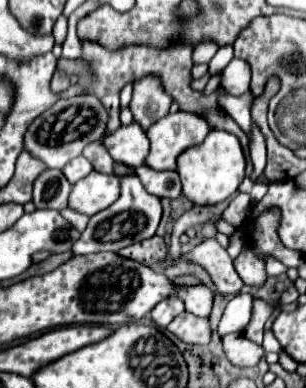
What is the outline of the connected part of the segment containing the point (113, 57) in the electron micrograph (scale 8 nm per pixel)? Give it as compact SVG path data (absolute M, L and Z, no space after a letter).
M83 40L81 42L81 50L83 50L83 58L79 60L59 60L57 62L57 68L59 72L67 74L69 78L71 76L77 76L77 84L89 94L89 96L95 96L101 100L101 104L105 106L107 114L109 114L109 122L107 122L107 130L105 134L111 134L115 132L115 128L119 128L119 108L120 99L119 92L121 88L127 84L127 82L135 82L135 80L141 80L143 76L147 74L157 74L161 76L163 80L163 86L165 90L171 94L171 98L179 104L181 110L185 112L197 112L201 116L207 118L209 124L213 124L213 128L217 130L225 130L225 132L231 132L239 138L241 146L243 146L243 152L247 154L247 176L251 176L251 158L249 158L249 138L247 134L239 128L239 124L229 118L229 114L225 110L221 110L217 98L223 96L223 88L217 88L213 94L205 96L203 92L197 92L191 88L191 82L193 82L193 76L191 76L191 68L193 68L193 46L191 44L179 44L179 42L173 42L169 44L167 48L153 48L153 46L147 46L147 44L133 44L133 46L127 46L127 48L119 48L119 50L107 50L105 46L101 46L99 42L91 42L91 40Z

